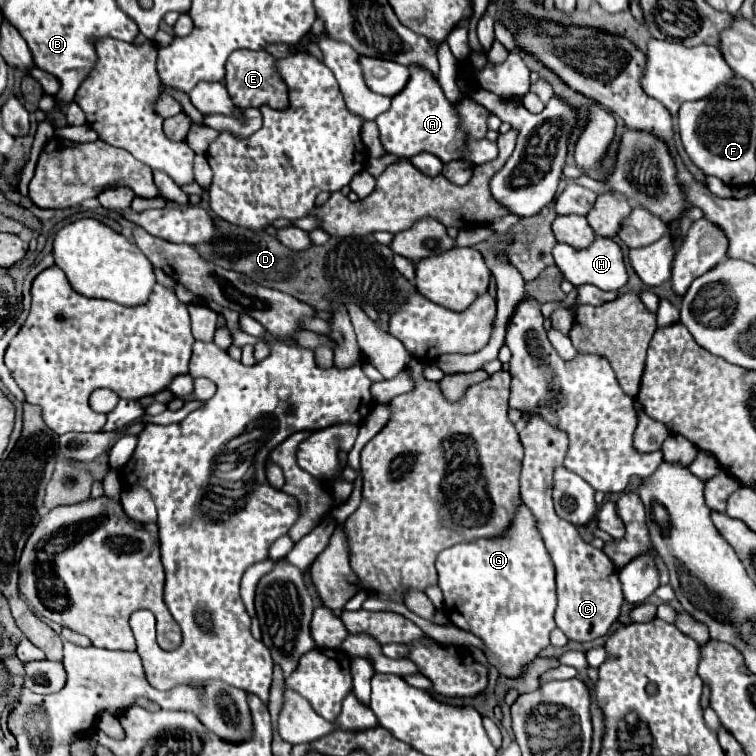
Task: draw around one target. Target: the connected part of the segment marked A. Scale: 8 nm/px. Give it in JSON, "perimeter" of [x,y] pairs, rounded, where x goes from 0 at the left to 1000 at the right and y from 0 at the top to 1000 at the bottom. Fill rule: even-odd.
{"perimeter":[[[542,89],[542,107],[519,131],[519,142],[497,155],[505,192],[511,202],[519,202],[524,208],[548,208],[553,202],[571,202],[585,216],[614,210],[616,205],[616,189],[622,187],[619,176],[608,165],[608,152],[603,142],[587,128],[579,107],[556,89]]]}

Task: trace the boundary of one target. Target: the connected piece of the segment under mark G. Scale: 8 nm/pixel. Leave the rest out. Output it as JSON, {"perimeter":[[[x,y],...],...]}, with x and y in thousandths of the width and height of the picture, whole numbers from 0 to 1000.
{"perimeter":[[[688,663],[677,694],[659,710],[630,713],[622,718],[606,718],[587,726],[577,739],[579,776],[587,784],[587,808],[603,829],[627,837],[640,848],[638,864],[643,874],[659,885],[661,896],[685,898],[693,893],[696,882],[728,853],[728,835],[735,829],[735,776],[733,776],[733,747],[717,718],[717,708],[709,697],[704,676]]]}

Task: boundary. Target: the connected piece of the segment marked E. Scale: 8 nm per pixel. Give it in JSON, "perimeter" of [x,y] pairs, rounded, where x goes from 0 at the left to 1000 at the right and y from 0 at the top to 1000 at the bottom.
{"perimeter":[[[317,65],[304,73],[299,81],[299,118],[304,123],[304,131],[310,142],[315,144],[328,144],[328,142],[344,142],[354,139],[360,144],[376,144],[381,139],[381,118],[370,99],[362,91],[362,75],[354,73],[352,67],[328,67]]]}

